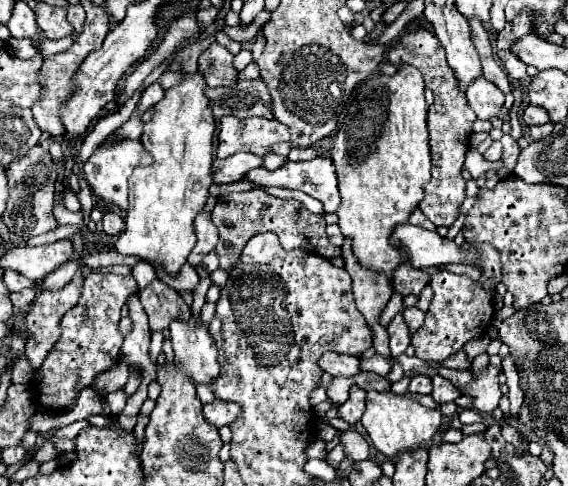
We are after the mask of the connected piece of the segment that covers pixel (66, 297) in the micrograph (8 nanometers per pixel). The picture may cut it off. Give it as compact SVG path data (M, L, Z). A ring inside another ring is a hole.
M77 271L75 277L73 277L73 281L71 281L67 287L63 287L63 289L59 289L59 291L39 291L39 295L35 297L35 301L31 303L31 307L29 307L29 311L27 311L27 317L25 317L27 327L31 329L31 339L29 339L27 345L25 345L25 357L27 357L29 365L33 367L35 375L37 375L37 371L41 369L41 365L43 365L47 353L49 353L49 351L53 349L53 345L59 341L59 337L61 337L61 325L59 325L59 323L61 323L61 317L63 317L73 305L77 305L77 299L81 297L81 289L83 289L83 277L81 277L81 271Z

